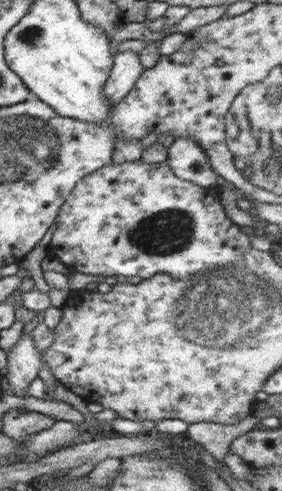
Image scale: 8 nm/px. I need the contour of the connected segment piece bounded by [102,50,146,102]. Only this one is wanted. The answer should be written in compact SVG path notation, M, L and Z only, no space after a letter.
M128 50L114 56L108 82L104 84L104 90L102 90L103 96L107 100L118 102L134 88L138 77L146 69L140 65L138 55L138 53Z

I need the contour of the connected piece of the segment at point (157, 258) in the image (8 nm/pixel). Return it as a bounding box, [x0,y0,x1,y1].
[51,158,254,280]

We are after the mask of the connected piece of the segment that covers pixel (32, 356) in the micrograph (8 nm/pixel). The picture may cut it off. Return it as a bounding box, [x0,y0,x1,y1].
[5,328,43,398]

